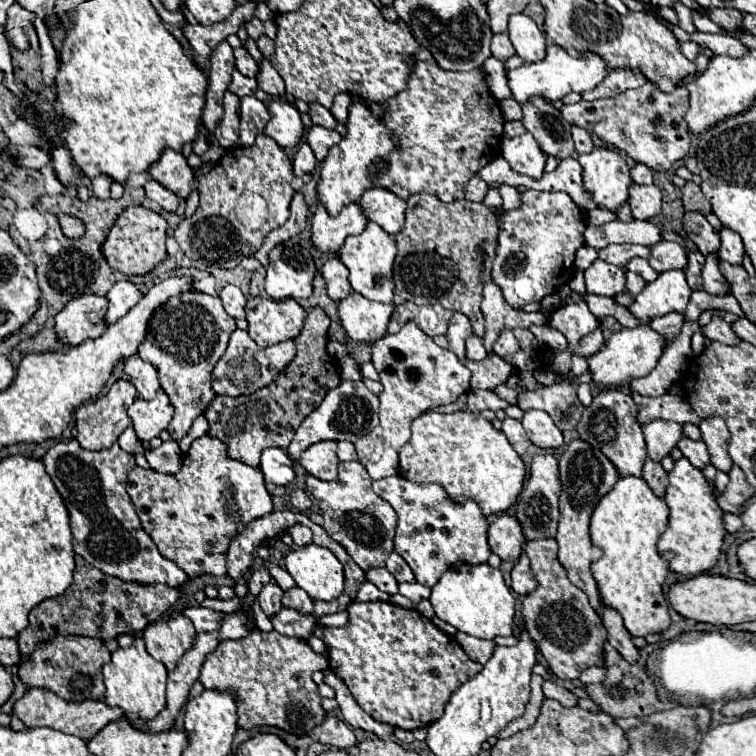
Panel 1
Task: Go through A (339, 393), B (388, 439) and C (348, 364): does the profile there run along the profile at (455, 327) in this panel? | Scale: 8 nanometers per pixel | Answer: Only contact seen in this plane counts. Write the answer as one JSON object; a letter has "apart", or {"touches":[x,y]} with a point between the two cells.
{"A":"apart","B":{"touches":[456,355]},"C":"apart"}

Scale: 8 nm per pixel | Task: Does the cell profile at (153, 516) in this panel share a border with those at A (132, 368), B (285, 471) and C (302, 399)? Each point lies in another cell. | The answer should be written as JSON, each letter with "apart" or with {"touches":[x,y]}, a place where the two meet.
{"A":"apart","B":{"touches":[262,476]},"C":{"touches":[227,454]}}

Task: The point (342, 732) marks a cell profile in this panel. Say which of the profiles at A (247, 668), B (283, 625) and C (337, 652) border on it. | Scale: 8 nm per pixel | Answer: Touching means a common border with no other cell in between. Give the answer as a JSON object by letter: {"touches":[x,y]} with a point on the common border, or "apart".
{"A":{"touches":[320,723]},"B":"apart","C":"apart"}

